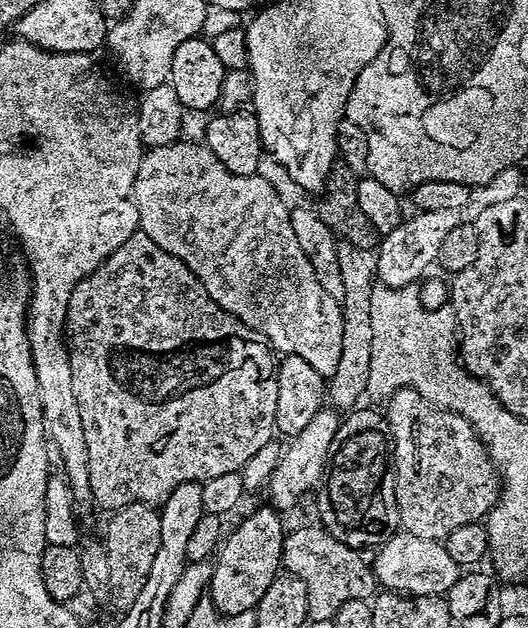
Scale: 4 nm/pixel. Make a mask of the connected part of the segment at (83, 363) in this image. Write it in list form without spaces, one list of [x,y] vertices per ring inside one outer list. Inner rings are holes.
[[[134,230],[134,233],[132,233],[132,234],[131,234],[131,236],[130,236],[130,237],[128,237],[128,238],[127,238],[127,240],[122,240],[122,241],[120,241],[120,242],[119,242],[119,244],[118,244],[118,245],[116,245],[116,246],[115,246],[115,248],[114,248],[114,249],[112,249],[112,250],[111,250],[111,252],[110,252],[110,257],[108,257],[108,258],[107,258],[107,260],[106,260],[106,261],[104,261],[104,262],[103,262],[103,264],[102,264],[102,265],[100,265],[100,266],[99,266],[99,268],[98,268],[98,269],[96,269],[96,270],[95,270],[95,272],[90,272],[90,273],[88,273],[88,274],[87,274],[87,276],[86,276],[86,277],[84,277],[84,278],[83,278],[83,280],[82,280],[82,281],[80,281],[80,282],[79,282],[79,284],[78,284],[78,285],[76,285],[76,286],[75,286],[75,288],[74,288],[74,289],[72,289],[72,290],[71,290],[71,292],[70,292],[70,297],[68,297],[68,298],[67,298],[67,300],[66,300],[66,297],[65,297],[65,300],[64,300],[64,312],[65,312],[65,308],[66,308],[66,332],[65,332],[65,328],[64,328],[64,343],[65,343],[65,346],[66,346],[66,353],[67,353],[67,355],[69,355],[69,356],[70,356],[70,381],[71,381],[71,382],[72,382],[72,394],[73,394],[73,395],[74,395],[74,397],[75,397],[75,398],[76,398],[76,406],[77,406],[77,407],[78,407],[78,410],[79,410],[79,412],[80,412],[80,426],[81,426],[81,427],[82,427],[82,430],[83,430],[83,448],[84,448],[84,450],[85,450],[85,451],[86,451],[86,466],[87,466],[87,482],[88,482],[88,486],[89,486],[89,487],[90,487],[90,495],[91,495],[91,497],[92,497],[92,500],[93,500],[93,503],[94,503],[94,504],[95,504],[95,505],[96,505],[96,504],[97,504],[97,503],[98,503],[98,506],[113,506],[113,505],[116,505],[116,504],[127,504],[127,503],[128,503],[128,501],[129,501],[129,500],[141,500],[141,501],[143,501],[143,502],[158,502],[158,501],[161,501],[161,500],[162,500],[162,499],[163,499],[163,498],[165,498],[165,496],[166,496],[166,495],[168,495],[168,493],[169,493],[169,492],[170,492],[170,491],[171,491],[171,489],[173,489],[173,488],[175,488],[175,486],[176,486],[176,485],[178,485],[178,484],[181,484],[181,483],[182,483],[182,481],[183,481],[183,480],[185,480],[185,479],[193,479],[193,478],[194,478],[194,477],[197,477],[197,475],[196,475],[196,474],[197,474],[197,472],[202,472],[202,473],[201,473],[201,474],[206,474],[206,473],[209,473],[209,472],[210,472],[210,471],[211,471],[211,470],[214,470],[214,469],[217,469],[217,468],[218,468],[218,467],[219,467],[219,466],[222,466],[222,465],[218,465],[218,466],[217,466],[217,464],[222,464],[222,463],[224,463],[224,462],[225,462],[225,460],[230,460],[230,459],[232,459],[232,458],[233,458],[233,456],[238,456],[238,455],[240,455],[240,454],[241,454],[241,452],[242,452],[242,451],[244,451],[244,450],[245,450],[245,448],[246,448],[246,447],[248,447],[248,446],[249,446],[249,444],[250,444],[250,443],[252,443],[252,442],[253,442],[253,440],[254,440],[254,439],[256,439],[256,438],[257,438],[257,436],[258,436],[258,423],[260,423],[260,422],[261,422],[261,420],[262,420],[262,411],[264,411],[264,410],[265,410],[265,408],[266,408],[266,411],[267,411],[267,408],[268,408],[268,385],[269,385],[269,384],[270,384],[270,383],[271,383],[271,380],[272,380],[272,373],[273,373],[273,371],[274,371],[274,369],[275,369],[275,367],[276,367],[276,360],[275,360],[275,357],[273,357],[273,358],[272,358],[272,357],[270,357],[270,355],[272,355],[272,349],[271,349],[271,347],[270,347],[270,345],[269,345],[269,343],[267,343],[267,341],[266,341],[266,340],[265,340],[265,339],[264,339],[264,337],[263,337],[263,336],[261,336],[261,335],[260,335],[260,334],[259,334],[259,333],[258,333],[258,332],[257,332],[257,331],[256,331],[256,329],[255,329],[255,328],[253,328],[253,327],[252,327],[252,326],[248,326],[248,325],[247,325],[247,324],[245,324],[245,323],[244,323],[244,322],[240,322],[240,318],[236,318],[236,317],[235,317],[235,316],[234,316],[234,315],[233,315],[233,314],[231,314],[231,312],[229,312],[229,311],[228,311],[228,310],[224,310],[224,309],[223,309],[223,308],[221,308],[221,307],[220,307],[220,305],[219,305],[219,304],[218,304],[218,303],[216,303],[216,301],[214,301],[214,299],[212,299],[212,298],[211,298],[211,296],[210,296],[210,295],[209,295],[209,294],[208,294],[208,293],[206,293],[206,291],[205,291],[205,290],[204,290],[204,286],[203,286],[203,285],[202,285],[202,283],[200,283],[200,281],[199,281],[199,280],[198,280],[198,279],[197,279],[197,278],[196,278],[196,274],[192,274],[192,270],[188,270],[188,266],[187,266],[187,265],[186,265],[186,264],[185,264],[185,263],[184,263],[184,262],[180,262],[180,258],[176,258],[176,257],[175,257],[175,256],[173,256],[173,255],[172,255],[172,254],[168,254],[168,250],[164,250],[164,249],[163,249],[163,248],[161,248],[161,247],[160,247],[160,246],[156,246],[156,242],[152,242],[152,238],[148,238],[148,234],[147,234],[147,233],[146,233],[146,232],[144,232],[144,231],[141,231],[141,230]]]

